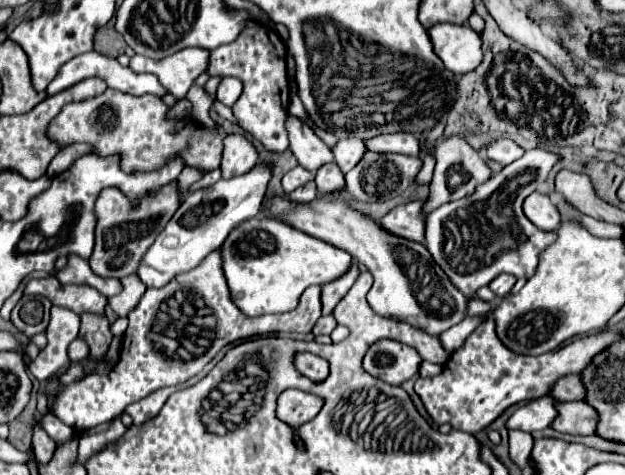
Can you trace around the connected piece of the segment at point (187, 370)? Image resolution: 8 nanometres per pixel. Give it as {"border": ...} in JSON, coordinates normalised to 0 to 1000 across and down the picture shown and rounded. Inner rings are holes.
{"border":[[[347,524],[331,537],[322,558],[283,579],[264,604],[232,613],[219,651],[206,659],[206,688],[197,705],[194,756],[174,789],[142,789],[114,811],[98,811],[94,794],[85,789],[75,811],[75,836],[82,840],[78,861],[101,891],[123,903],[142,903],[171,891],[171,878],[181,878],[181,869],[197,869],[205,853],[232,840],[254,815],[283,811],[315,789],[360,726],[373,718],[450,697],[494,701],[514,667],[510,621],[514,604],[501,600],[488,608],[475,651],[462,659],[392,667],[366,629],[366,604]]]}

